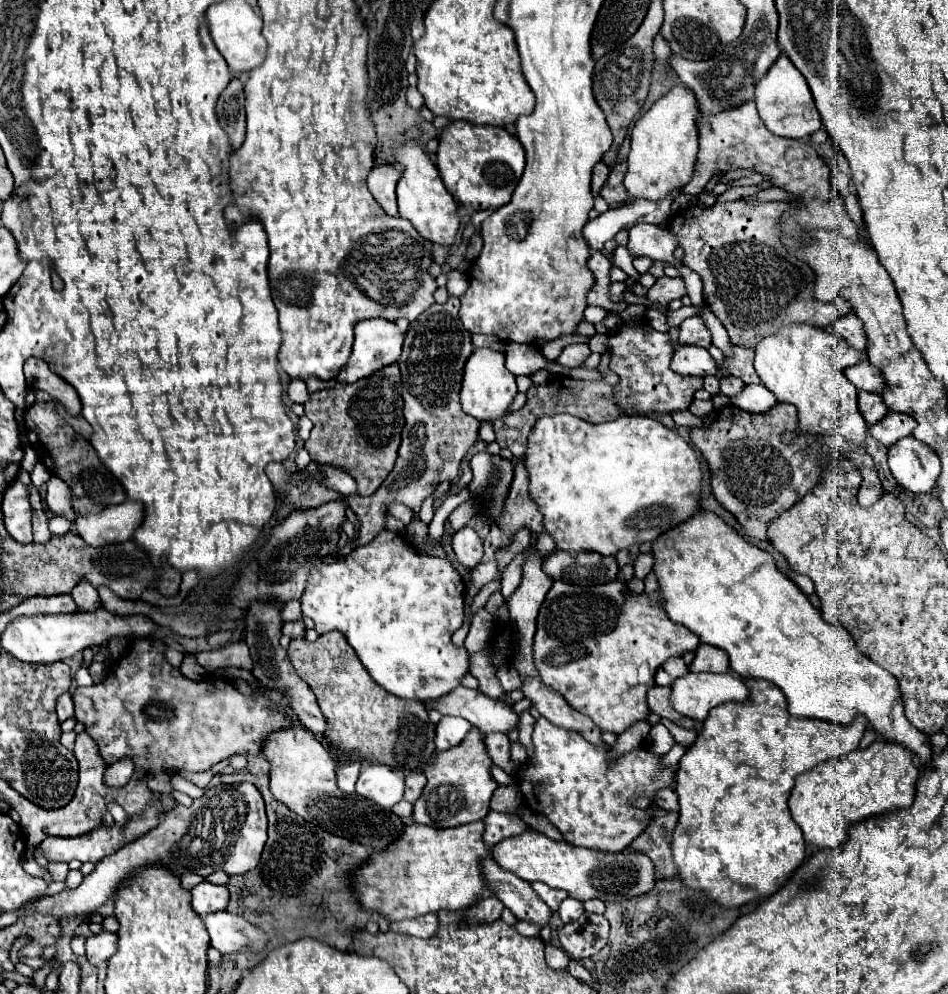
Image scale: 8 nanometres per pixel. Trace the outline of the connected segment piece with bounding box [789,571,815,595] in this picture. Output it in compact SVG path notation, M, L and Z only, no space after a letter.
M791 571L791 573L789 573L789 577L799 585L799 589L801 589L805 595L813 595L813 593L815 593L815 589L813 589L813 581L811 581L809 577L803 577L803 575L799 575L799 577L797 577L797 573L795 573L795 571Z

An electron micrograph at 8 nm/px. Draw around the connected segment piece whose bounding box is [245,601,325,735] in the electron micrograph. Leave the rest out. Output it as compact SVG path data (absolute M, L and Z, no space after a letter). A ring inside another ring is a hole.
M263 601L251 603L249 617L245 619L245 627L247 627L247 641L245 643L247 643L247 647L251 651L251 659L253 659L251 673L257 677L257 681L263 687L279 691L283 695L285 703L297 715L297 719L303 727L307 727L309 731L313 731L317 735L323 735L325 733L325 717L319 711L315 695L313 695L313 691L309 691L309 685L295 675L293 665L287 657L287 651L279 645L281 627L283 627L279 607L281 607L281 603L263 603Z

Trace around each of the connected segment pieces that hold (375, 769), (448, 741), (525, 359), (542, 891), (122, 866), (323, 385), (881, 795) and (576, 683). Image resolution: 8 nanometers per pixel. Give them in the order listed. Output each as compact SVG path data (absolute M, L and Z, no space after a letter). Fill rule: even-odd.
M363 763L361 775L355 785L355 793L375 801L385 809L391 809L395 803L403 799L403 787L405 787L403 777L389 769L387 765Z
M443 717L437 723L437 735L435 735L437 751L445 751L461 743L469 733L469 729L471 729L471 723L461 717Z
M509 343L507 345L507 353L505 353L505 359L507 359L507 369L519 377L519 375L533 375L535 371L539 369L551 369L553 373L559 371L559 365L557 363L549 363L539 347L535 345L513 345Z
M531 883L531 887L533 887L533 891L547 903L547 907L549 907L551 911L557 911L559 905L561 905L561 901L567 897L565 891L553 889L553 887L543 885L543 883Z
M239 783L231 787L229 785L211 787L205 791L201 799L195 799L191 807L177 805L147 835L121 847L113 855L101 859L95 865L93 873L87 875L77 889L65 889L53 897L43 897L27 911L23 911L21 917L33 911L51 913L61 919L69 915L91 913L93 909L103 905L109 899L109 895L115 893L115 889L123 879L127 879L131 873L151 863L165 865L175 875L179 875L179 869L203 877L215 873L217 869L225 869L229 875L235 873L241 875L257 867L265 841L267 841L267 815L263 797L257 791L257 787L251 783Z
M311 376L306 381L307 388L310 392L320 391L323 389L328 389L334 387L337 383L337 379L331 379L331 381L323 382L320 381L317 377Z
M879 739L867 749L855 749L849 755L827 759L801 773L791 789L789 809L807 843L819 849L839 849L847 841L849 825L885 811L907 809L913 803L917 777L919 769L913 751Z
M615 579L595 587L579 587L555 581L537 615L533 661L541 681L549 689L561 693L573 709L591 717L599 729L619 735L633 723L645 721L649 717L645 695L653 685L655 671L667 659L683 655L685 651L695 651L697 645L699 637L695 633L679 623L673 623L665 615L663 601L651 603L645 593L635 595L623 581Z

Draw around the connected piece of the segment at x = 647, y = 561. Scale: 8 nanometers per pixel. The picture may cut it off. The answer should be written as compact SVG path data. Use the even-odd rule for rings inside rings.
M651 553L639 555L639 557L633 561L633 571L635 571L635 577L637 577L637 579L645 579L647 573L651 573L651 567L653 567L653 557L651 557Z

